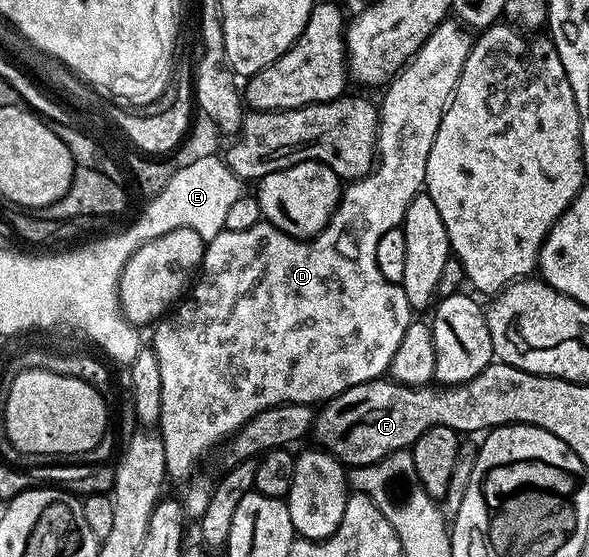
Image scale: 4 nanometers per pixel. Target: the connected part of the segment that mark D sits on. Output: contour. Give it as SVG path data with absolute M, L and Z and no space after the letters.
M456 21L441 23L431 33L431 37L427 37L427 41L423 41L423 45L414 53L412 59L389 80L384 88L384 91L386 90L385 96L382 97L381 103L379 102L377 146L373 170L362 176L361 179L352 180L342 190L341 199L337 203L331 221L320 233L308 241L296 239L294 235L283 233L278 227L272 227L270 223L262 221L246 231L222 230L214 239L206 242L205 256L201 259L199 274L196 276L187 297L182 298L179 306L170 310L152 328L154 331L151 346L155 357L159 357L159 378L163 380L163 405L159 420L159 434L163 441L163 453L166 454L166 469L172 478L173 475L177 479L187 478L196 469L197 462L220 439L226 438L225 440L228 440L236 435L237 430L244 423L251 417L258 415L263 409L274 407L280 403L321 405L355 385L363 385L372 379L380 379L388 372L391 357L395 357L395 349L399 349L399 341L403 341L403 333L407 333L409 328L411 308L407 301L407 293L402 289L400 283L387 281L387 277L383 277L383 273L379 273L379 261L375 261L375 245L379 245L379 237L383 237L383 233L387 233L387 229L395 229L404 224L407 205L411 205L415 196L422 194L427 177L427 157L431 157L431 145L435 145L435 133L439 133L439 121L443 121L445 107L453 95L453 90L457 88L459 73L463 73L465 58L469 56L471 43L468 38L465 40L465 35L467 35L466 28L462 27L460 23Z

